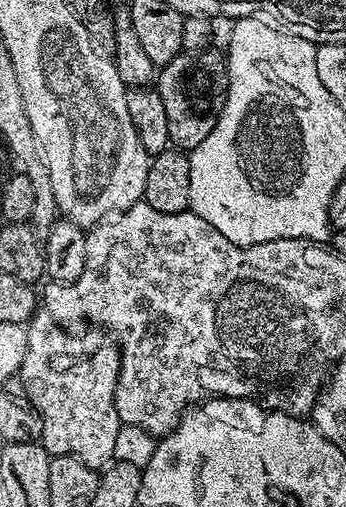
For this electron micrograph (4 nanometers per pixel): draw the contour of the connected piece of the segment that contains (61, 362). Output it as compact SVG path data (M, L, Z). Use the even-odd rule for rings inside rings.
M40 309L26 324L28 340L26 357L22 361L18 378L28 384L30 401L40 414L39 442L44 444L49 456L69 455L88 467L104 469L113 462L114 441L118 441L121 421L116 408L116 382L120 372L120 348L115 342L95 343L92 339L75 339L56 322L50 313Z

